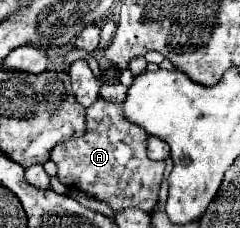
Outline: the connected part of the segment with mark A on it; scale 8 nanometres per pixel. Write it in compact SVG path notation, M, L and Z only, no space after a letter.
M99 98L87 108L87 132L81 138L71 138L53 148L51 160L57 164L57 178L69 186L97 198L121 212L125 208L141 208L151 212L157 204L159 186L163 180L163 162L147 156L147 134L143 128L123 118L121 104Z

